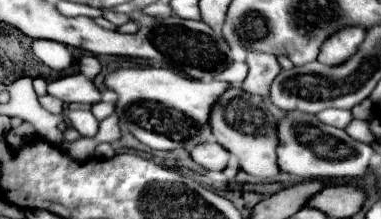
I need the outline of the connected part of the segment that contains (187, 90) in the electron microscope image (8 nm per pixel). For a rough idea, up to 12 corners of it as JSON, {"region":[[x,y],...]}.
{"region":[[169,68],[105,76],[115,116],[151,150],[211,140],[227,82]]}

